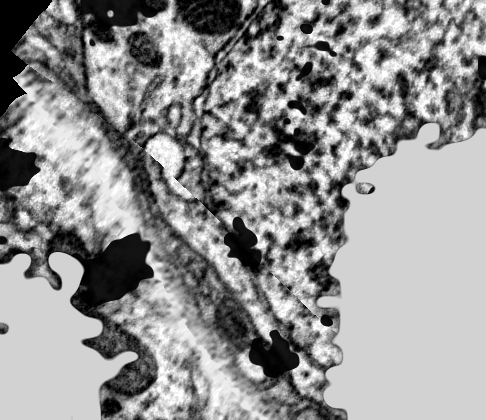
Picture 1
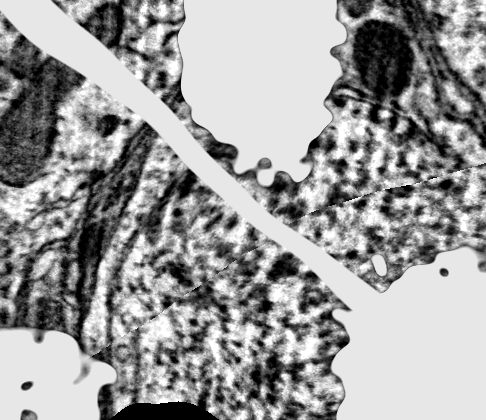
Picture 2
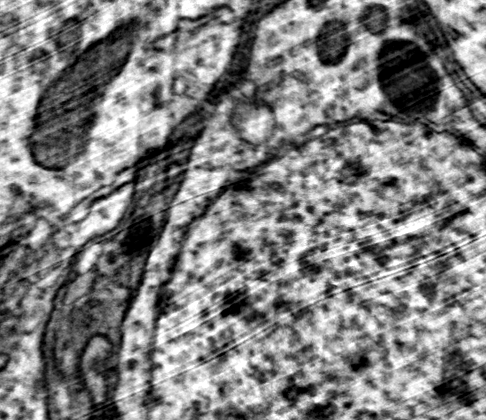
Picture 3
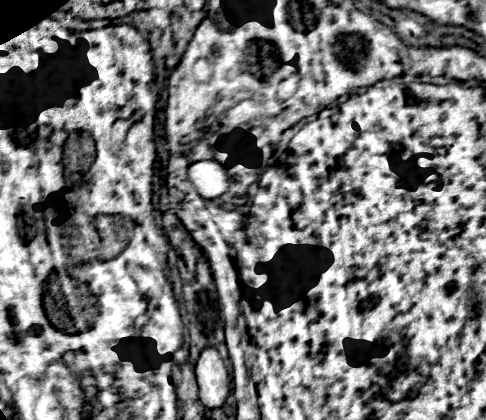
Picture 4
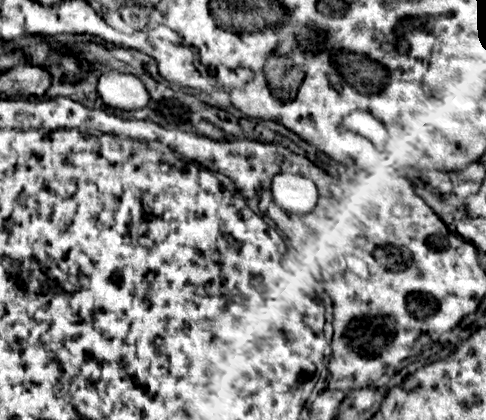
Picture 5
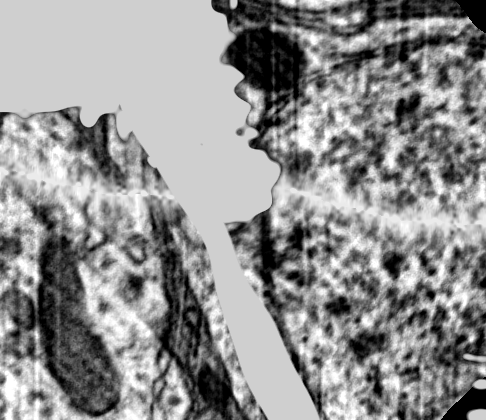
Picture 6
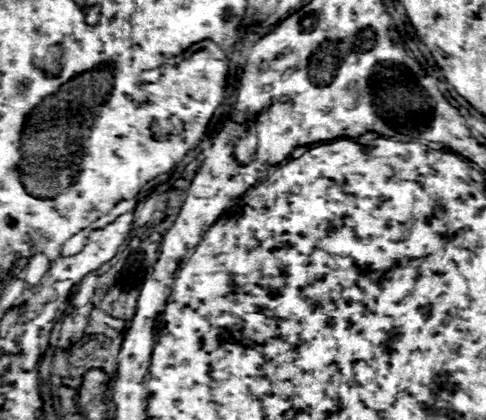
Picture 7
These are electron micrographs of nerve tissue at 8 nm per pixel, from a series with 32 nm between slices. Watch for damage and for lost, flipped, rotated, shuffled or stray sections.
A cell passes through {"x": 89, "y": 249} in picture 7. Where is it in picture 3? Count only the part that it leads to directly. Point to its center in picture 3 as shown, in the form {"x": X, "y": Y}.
{"x": 106, "y": 214}

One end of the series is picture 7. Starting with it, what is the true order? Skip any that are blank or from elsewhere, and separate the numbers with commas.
7, 3, 6, 2, 1, 5, 4

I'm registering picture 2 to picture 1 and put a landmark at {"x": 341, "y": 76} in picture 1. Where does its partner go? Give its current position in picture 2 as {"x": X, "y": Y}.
{"x": 403, "y": 202}

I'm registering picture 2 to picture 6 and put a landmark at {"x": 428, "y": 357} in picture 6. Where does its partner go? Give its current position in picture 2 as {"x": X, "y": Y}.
{"x": 252, "y": 363}

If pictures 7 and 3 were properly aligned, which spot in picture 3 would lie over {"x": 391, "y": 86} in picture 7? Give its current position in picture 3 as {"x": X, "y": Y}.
{"x": 399, "y": 66}

